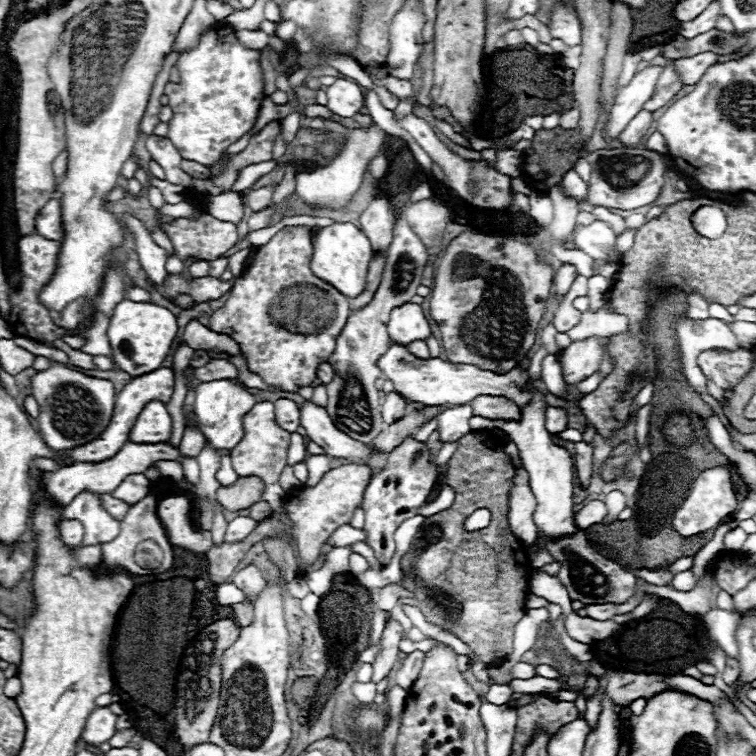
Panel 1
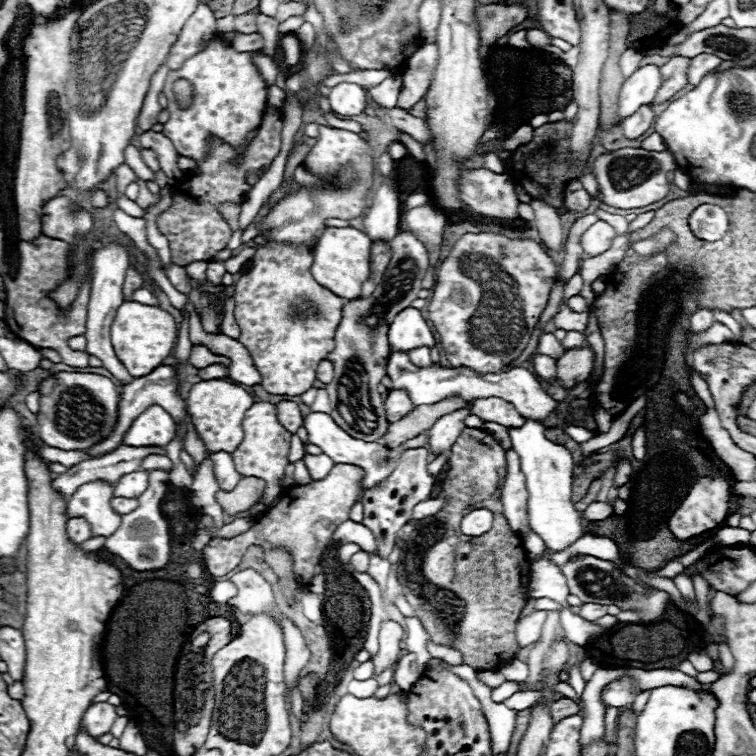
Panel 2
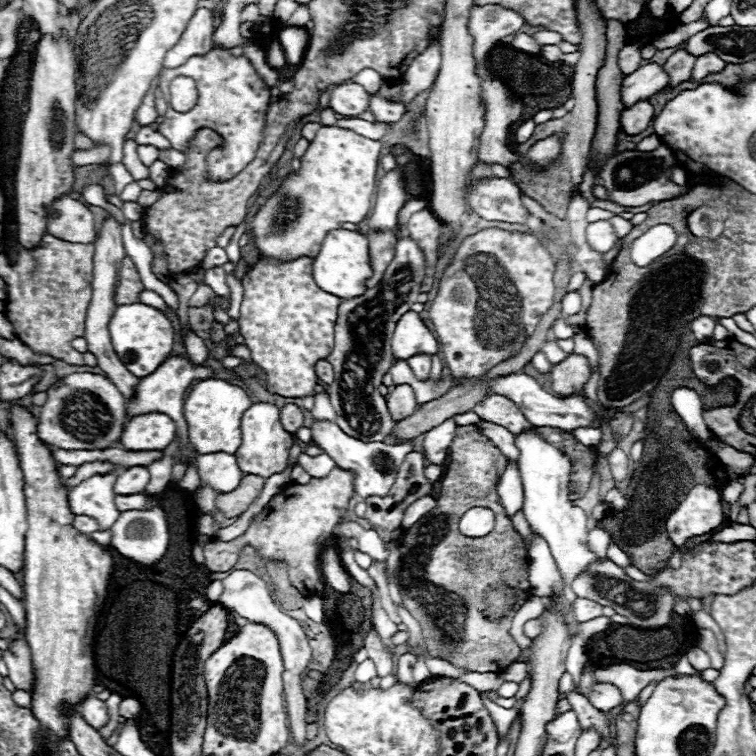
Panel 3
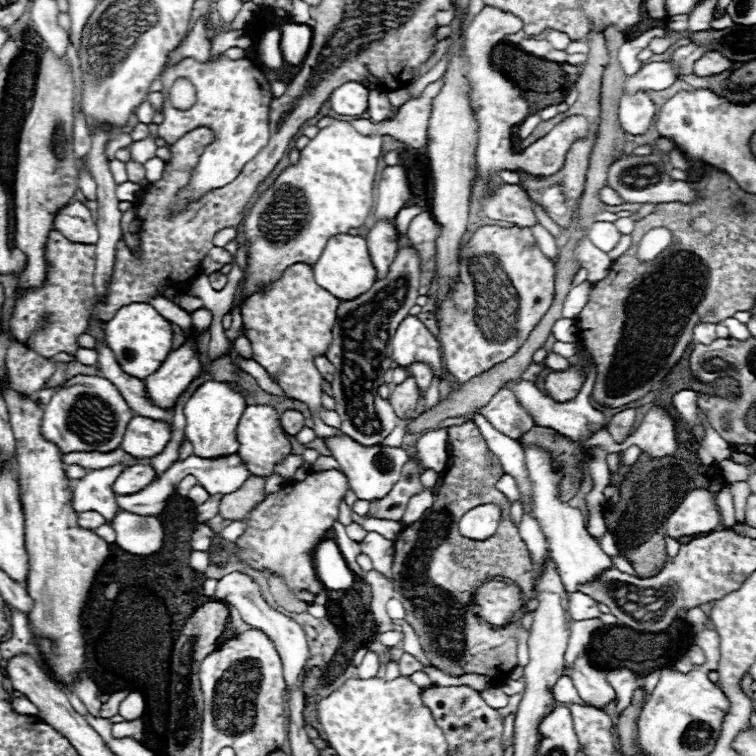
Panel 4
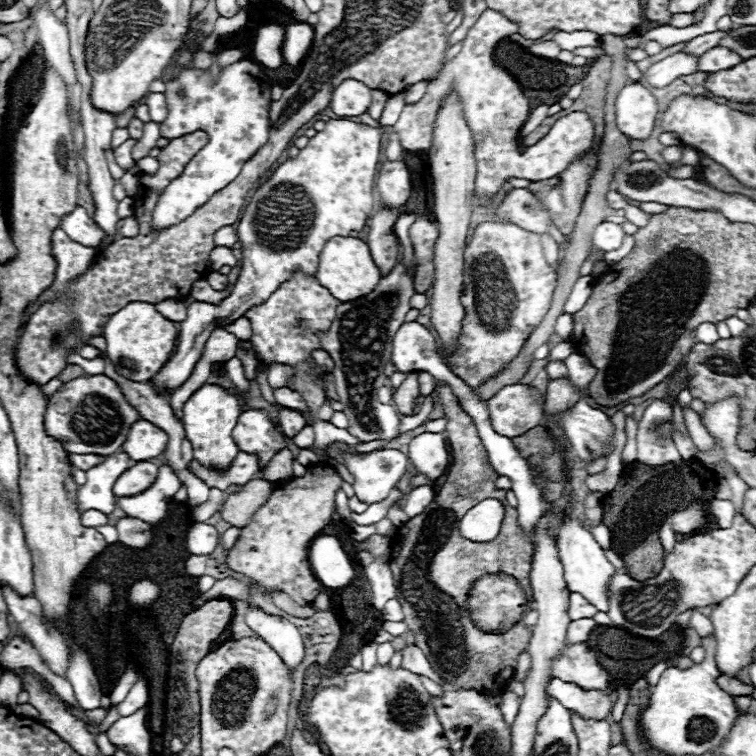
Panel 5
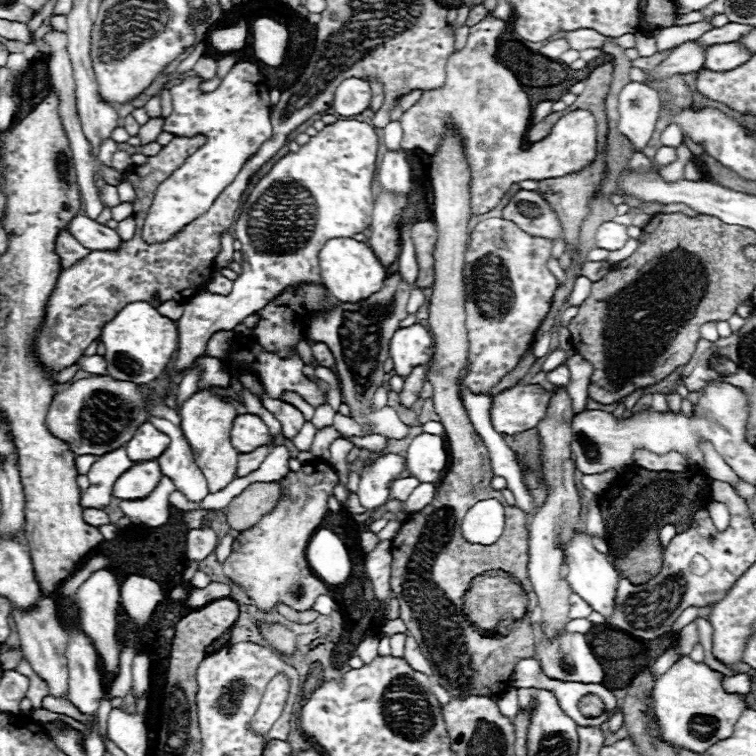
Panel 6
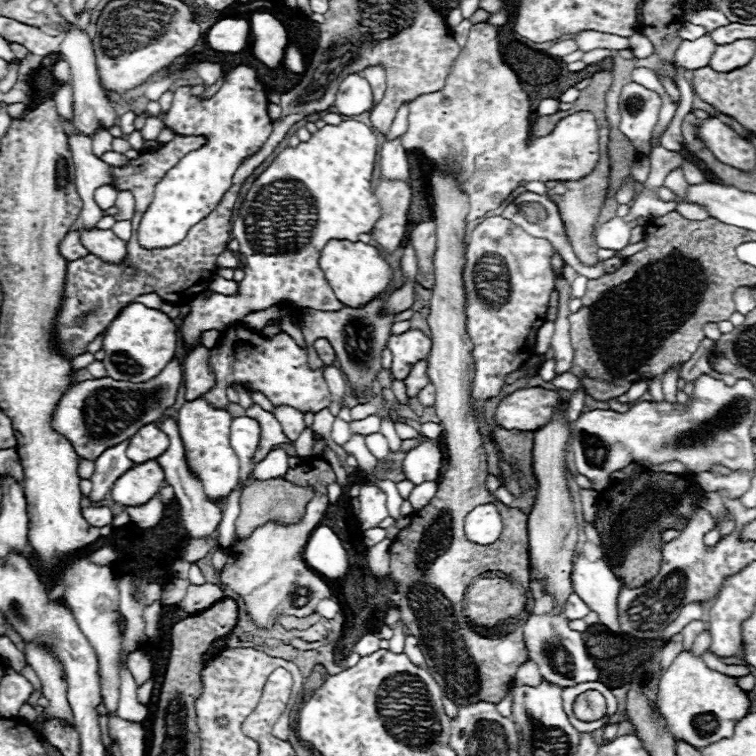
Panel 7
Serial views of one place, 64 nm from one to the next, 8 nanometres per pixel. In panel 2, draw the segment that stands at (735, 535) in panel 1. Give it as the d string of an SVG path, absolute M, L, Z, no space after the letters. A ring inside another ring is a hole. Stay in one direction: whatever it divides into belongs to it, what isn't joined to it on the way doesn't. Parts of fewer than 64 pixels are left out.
M724 526L722 530L718 530L714 534L714 538L722 544L722 546L736 546L736 544L744 544L748 542L750 538L750 532L744 530L744 528L730 528L730 526Z

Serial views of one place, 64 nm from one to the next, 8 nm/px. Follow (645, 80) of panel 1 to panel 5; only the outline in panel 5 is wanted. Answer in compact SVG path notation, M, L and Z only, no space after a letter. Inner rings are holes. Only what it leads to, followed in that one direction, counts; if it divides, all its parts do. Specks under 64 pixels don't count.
M676 52L656 64L652 64L644 76L642 76L642 84L650 84L652 88L664 88L668 86L672 80L676 80L678 76L684 74L694 74L698 72L698 56L692 54L684 54L684 52Z

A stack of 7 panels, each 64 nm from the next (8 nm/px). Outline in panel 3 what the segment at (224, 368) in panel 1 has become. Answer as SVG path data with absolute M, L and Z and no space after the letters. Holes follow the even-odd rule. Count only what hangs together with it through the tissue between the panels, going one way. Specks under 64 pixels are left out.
M176 354L176 356L170 356L166 358L154 374L150 376L144 376L136 388L136 400L132 402L126 402L126 412L128 412L128 418L136 416L136 414L142 414L142 412L166 412L180 428L188 428L186 426L186 420L182 416L182 406L184 406L184 400L186 400L186 390L188 386L192 384L192 380L204 380L204 378L210 378L210 370L208 368L202 368L194 362L188 360L186 354Z

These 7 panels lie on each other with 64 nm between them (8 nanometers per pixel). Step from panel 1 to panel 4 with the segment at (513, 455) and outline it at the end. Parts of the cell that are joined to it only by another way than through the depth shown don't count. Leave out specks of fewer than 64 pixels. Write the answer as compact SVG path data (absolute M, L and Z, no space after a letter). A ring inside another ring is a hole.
M504 474L504 476L498 480L496 488L498 488L506 498L508 498L508 502L514 502L514 500L518 500L518 498L520 498L520 496L518 496L518 488L516 488L514 478L512 478L512 476L508 476L508 474Z

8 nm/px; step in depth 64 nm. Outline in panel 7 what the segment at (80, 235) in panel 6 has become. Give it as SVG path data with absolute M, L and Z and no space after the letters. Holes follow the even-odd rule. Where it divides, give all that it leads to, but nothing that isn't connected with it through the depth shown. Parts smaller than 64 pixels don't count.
M94 228L94 230L80 230L80 234L82 234L82 244L84 244L84 248L90 252L90 254L94 254L94 256L98 256L100 260L104 260L104 262L110 262L110 264L120 264L120 262L124 262L124 258L126 258L126 242L124 240L120 240L112 230L98 230L98 228Z

